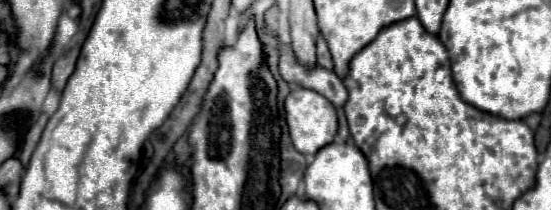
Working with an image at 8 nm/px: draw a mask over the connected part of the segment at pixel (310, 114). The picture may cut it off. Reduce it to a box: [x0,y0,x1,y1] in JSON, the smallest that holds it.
[285,89,337,155]

